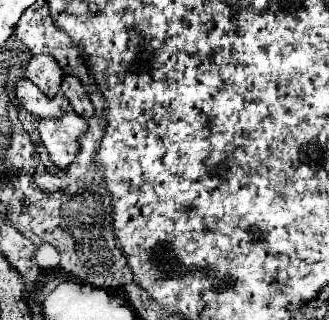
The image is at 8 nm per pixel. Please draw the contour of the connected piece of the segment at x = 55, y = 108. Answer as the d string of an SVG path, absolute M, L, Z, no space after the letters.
M24 79L16 87L16 99L18 103L38 119L60 119L68 109L68 99L62 93L56 93L56 97L48 99L32 81Z

